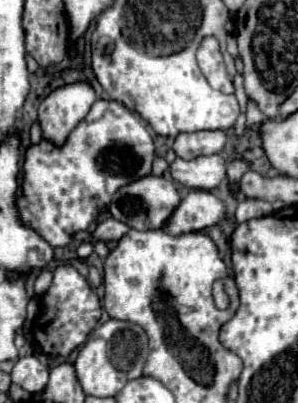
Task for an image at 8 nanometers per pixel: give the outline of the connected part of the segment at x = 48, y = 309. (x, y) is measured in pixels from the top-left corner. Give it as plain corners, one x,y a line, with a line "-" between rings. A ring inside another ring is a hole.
61,265
53,271
53,283
41,295
41,313
35,321
35,341
39,351
51,357
69,357
79,349
97,321
101,319
101,301
87,279
71,265

